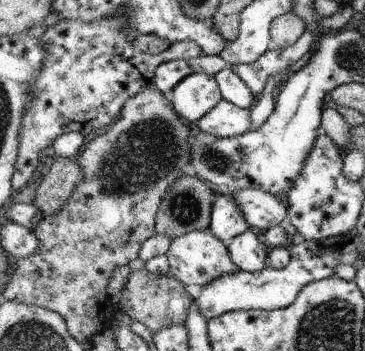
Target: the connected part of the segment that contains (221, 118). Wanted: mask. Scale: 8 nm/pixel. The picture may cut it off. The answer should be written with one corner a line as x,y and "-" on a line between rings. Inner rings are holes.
223,99
194,125
196,129
216,138
239,137
250,131
251,109
244,110

